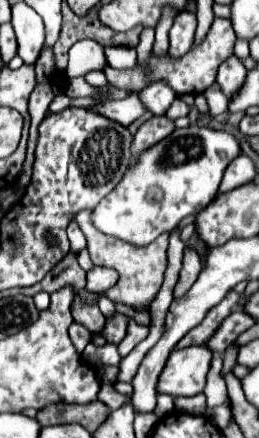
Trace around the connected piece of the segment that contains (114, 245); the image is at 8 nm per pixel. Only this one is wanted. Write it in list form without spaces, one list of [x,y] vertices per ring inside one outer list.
[[[84,210],[76,216],[76,224],[80,226],[80,230],[84,232],[87,241],[87,249],[93,263],[110,266],[114,268],[120,278],[116,282],[116,286],[108,288],[104,294],[114,302],[114,304],[126,304],[132,306],[136,310],[148,310],[152,300],[156,298],[158,290],[162,288],[164,282],[164,270],[168,266],[168,258],[166,258],[166,248],[168,248],[168,232],[160,234],[158,240],[154,244],[148,246],[134,246],[130,242],[124,242],[120,238],[114,236],[104,236],[102,232],[96,232],[96,228],[92,228],[90,222],[90,210]]]

